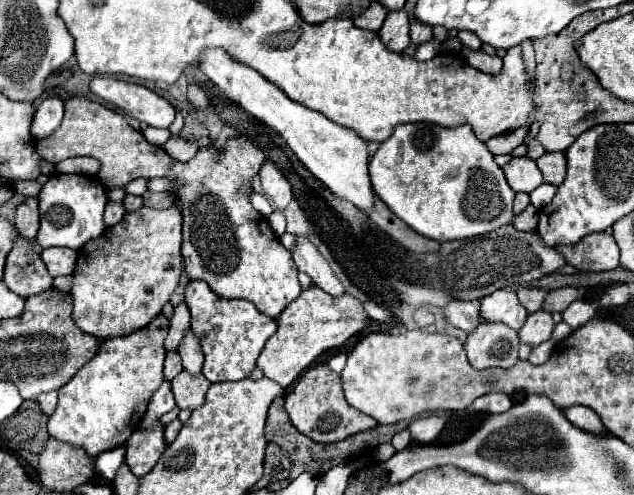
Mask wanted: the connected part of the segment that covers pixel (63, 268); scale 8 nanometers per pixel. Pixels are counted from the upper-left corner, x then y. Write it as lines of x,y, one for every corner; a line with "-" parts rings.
44,248
42,250
42,260
50,272
50,276
64,276
72,274
76,268
76,250
70,248

